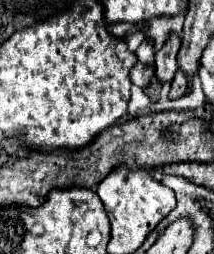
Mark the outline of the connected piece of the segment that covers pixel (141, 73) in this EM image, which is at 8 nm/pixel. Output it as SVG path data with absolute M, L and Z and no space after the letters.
M146 39L138 47L136 57L138 57L138 61L130 71L130 81L144 89L150 85L150 79L154 77L154 41Z

